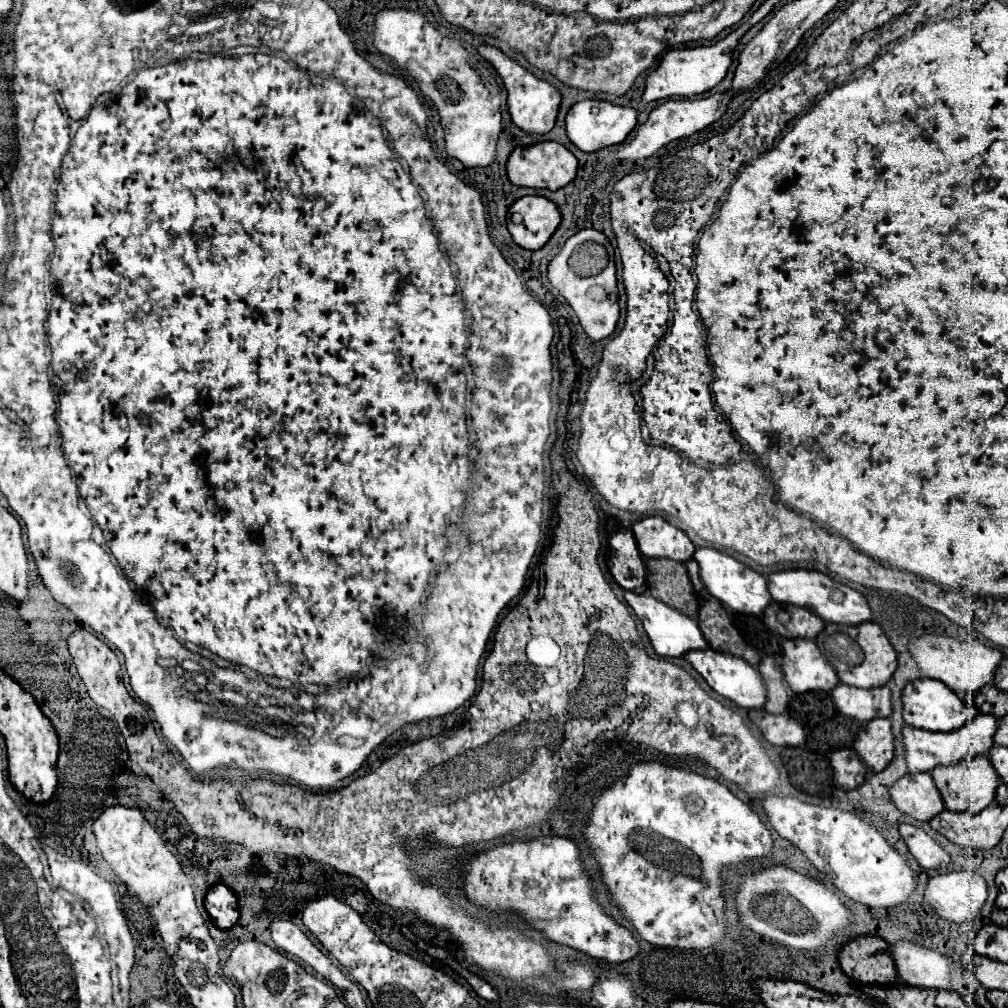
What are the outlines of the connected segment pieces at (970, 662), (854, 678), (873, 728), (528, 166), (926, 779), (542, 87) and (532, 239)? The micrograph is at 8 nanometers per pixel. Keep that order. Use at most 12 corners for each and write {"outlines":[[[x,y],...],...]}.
{"outlines":[[[923,635],[909,649],[923,677],[961,697],[991,683],[1003,653]],[[877,623],[843,631],[863,649],[859,667],[835,667],[851,687],[885,685],[897,653]],[[891,719],[867,723],[855,749],[869,769],[883,771],[895,755]],[[557,141],[517,147],[507,175],[519,187],[557,191],[577,159]],[[907,773],[891,801],[917,821],[945,805],[929,773]],[[501,49],[479,53],[507,87],[513,123],[525,133],[553,129],[561,95]],[[521,197],[509,213],[513,241],[541,249],[561,223],[557,205],[545,197]]]}

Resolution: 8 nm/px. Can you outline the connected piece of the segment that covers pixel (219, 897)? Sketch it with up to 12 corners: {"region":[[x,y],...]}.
{"region":[[223,883],[205,895],[205,909],[219,929],[239,919],[235,893]]}

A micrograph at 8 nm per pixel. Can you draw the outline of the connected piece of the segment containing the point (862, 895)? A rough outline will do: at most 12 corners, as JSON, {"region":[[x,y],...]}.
{"region":[[763,801],[771,827],[849,899],[897,907],[907,861],[849,811]]}

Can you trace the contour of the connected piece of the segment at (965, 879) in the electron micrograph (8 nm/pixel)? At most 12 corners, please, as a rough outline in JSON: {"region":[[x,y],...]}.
{"region":[[973,871],[929,879],[925,901],[961,925],[981,913],[985,879]]}

